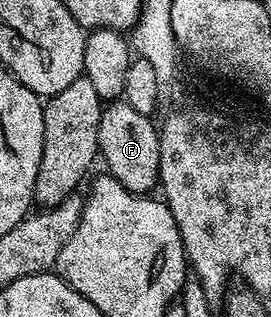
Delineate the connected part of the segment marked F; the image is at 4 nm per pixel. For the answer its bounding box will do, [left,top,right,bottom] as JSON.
[98,100,160,195]

